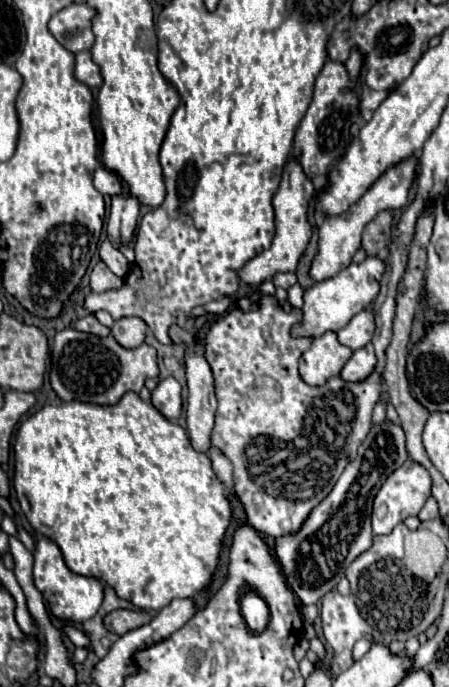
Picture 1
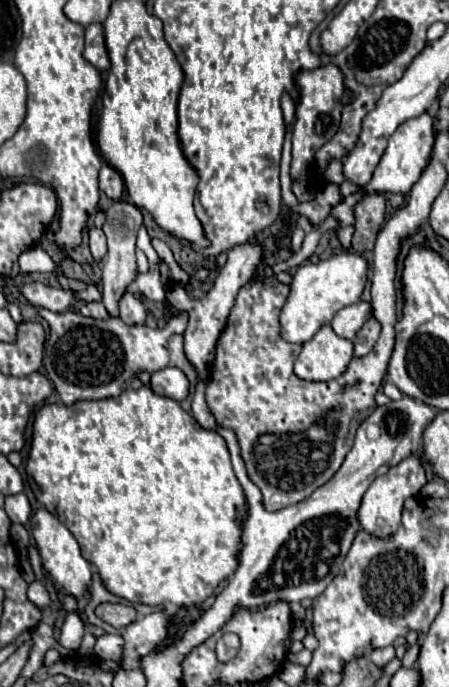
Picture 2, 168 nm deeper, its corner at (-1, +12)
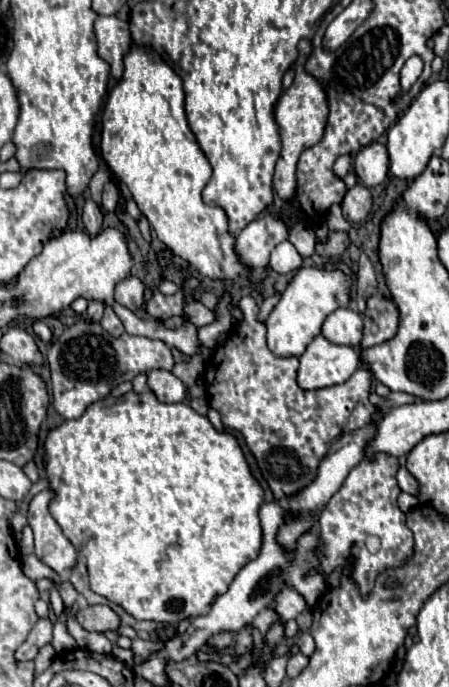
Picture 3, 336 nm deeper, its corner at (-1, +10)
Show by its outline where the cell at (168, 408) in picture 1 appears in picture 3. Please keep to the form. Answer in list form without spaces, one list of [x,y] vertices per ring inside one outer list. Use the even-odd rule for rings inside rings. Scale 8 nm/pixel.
[[[152,370],[148,372],[148,388],[156,394],[160,402],[182,402],[186,394],[186,386],[168,370]]]

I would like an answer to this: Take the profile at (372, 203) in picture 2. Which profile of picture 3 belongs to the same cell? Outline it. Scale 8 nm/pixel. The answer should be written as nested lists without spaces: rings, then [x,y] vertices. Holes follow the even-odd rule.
[[[354,184],[346,192],[340,206],[342,206],[342,214],[348,222],[364,222],[364,218],[368,216],[370,208],[372,208],[372,194],[368,192],[366,186]]]

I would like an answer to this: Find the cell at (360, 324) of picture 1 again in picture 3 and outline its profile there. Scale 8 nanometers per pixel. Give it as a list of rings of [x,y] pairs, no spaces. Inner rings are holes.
[[[338,308],[324,320],[322,336],[332,344],[358,348],[362,340],[362,316],[352,308]]]

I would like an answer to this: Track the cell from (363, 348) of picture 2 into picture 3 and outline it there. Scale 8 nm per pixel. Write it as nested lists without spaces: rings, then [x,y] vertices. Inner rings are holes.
[[[370,296],[364,312],[364,336],[360,346],[370,348],[378,346],[398,332],[400,312],[398,306],[384,296]]]

